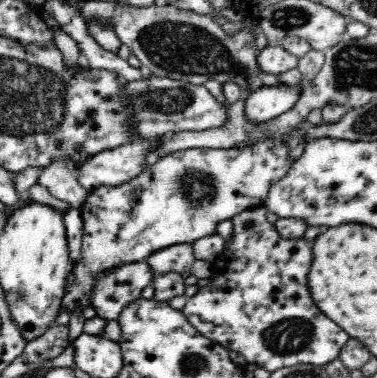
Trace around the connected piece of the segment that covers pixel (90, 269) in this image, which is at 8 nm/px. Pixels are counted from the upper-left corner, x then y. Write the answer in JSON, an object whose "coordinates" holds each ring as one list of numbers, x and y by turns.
{"coordinates":[[268,140,241,148,206,149,204,147,196,147,196,149,178,150,174,153,169,153,168,155,164,155,156,159,151,163,148,169,144,169,144,171,142,171,142,173,140,173,136,179,132,179,132,181,128,181,128,183,122,183,122,185,118,185,118,187,102,185,102,187,98,187,98,189,92,189,92,191,89,191,90,193,88,198,79,208,84,226,82,251,80,251,80,259,78,259,76,263,72,264,72,269,70,269,68,279,66,279,66,295,64,295,64,299,62,299,62,307,60,307,58,315,62,311,67,311,69,314,71,314,71,311,74,310,77,304,80,304,82,309,89,307,93,283,102,272,105,272,114,266,146,260,150,254,158,251,159,249,170,247,170,245,190,244,192,246,195,239,216,234,216,225,218,225,220,221,226,221,226,219,231,220,234,216,237,216,238,213,246,211,246,209,262,206,262,203,266,200,267,194,269,193,270,186,273,183,280,181,280,179,282,179,282,177,284,177,284,175,290,171,290,167,293,165,289,157,289,154,292,154,291,149,292,147,288,146,288,144,280,142,280,140]]}

